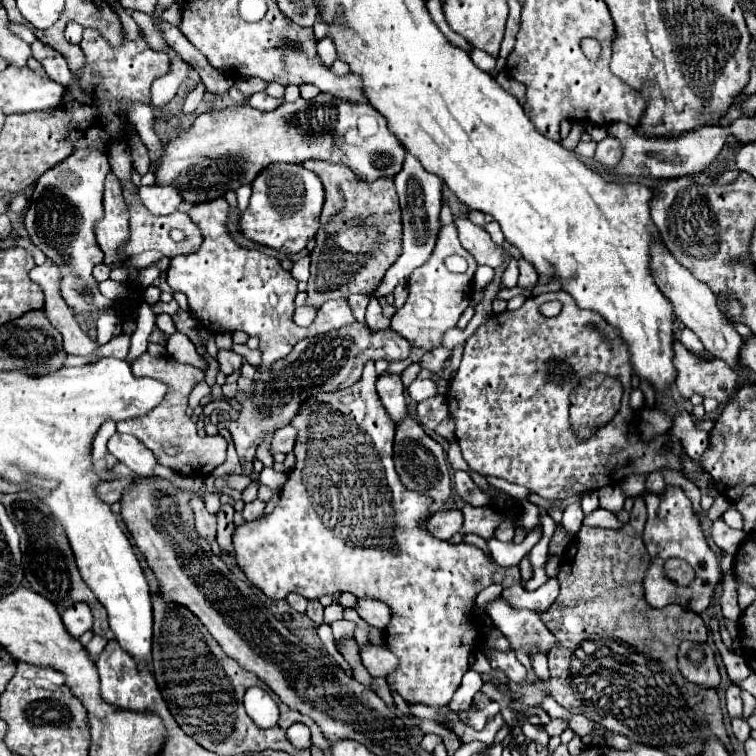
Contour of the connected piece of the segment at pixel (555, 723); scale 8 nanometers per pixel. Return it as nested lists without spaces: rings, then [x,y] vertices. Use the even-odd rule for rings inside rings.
[[[563,719],[551,720],[544,728],[550,737],[560,736],[567,728],[568,723]]]

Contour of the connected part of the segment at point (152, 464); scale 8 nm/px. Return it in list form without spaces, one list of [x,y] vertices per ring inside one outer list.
[[[114,434],[108,440],[108,452],[114,454],[122,464],[126,464],[138,478],[154,478],[154,468],[158,466],[156,456],[134,436]]]

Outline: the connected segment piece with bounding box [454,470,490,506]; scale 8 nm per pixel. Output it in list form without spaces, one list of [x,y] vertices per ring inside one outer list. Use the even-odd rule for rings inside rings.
[[[456,470],[454,472],[454,492],[460,500],[472,504],[472,506],[484,506],[490,504],[490,496],[486,492],[482,492],[468,474]]]

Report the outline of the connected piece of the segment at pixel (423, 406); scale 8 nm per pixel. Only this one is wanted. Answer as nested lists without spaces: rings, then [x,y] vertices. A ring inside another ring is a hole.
[[[432,396],[432,398],[424,400],[424,402],[418,402],[416,414],[418,414],[420,424],[422,424],[426,430],[434,430],[434,428],[448,416],[446,400],[444,400],[442,396]]]

